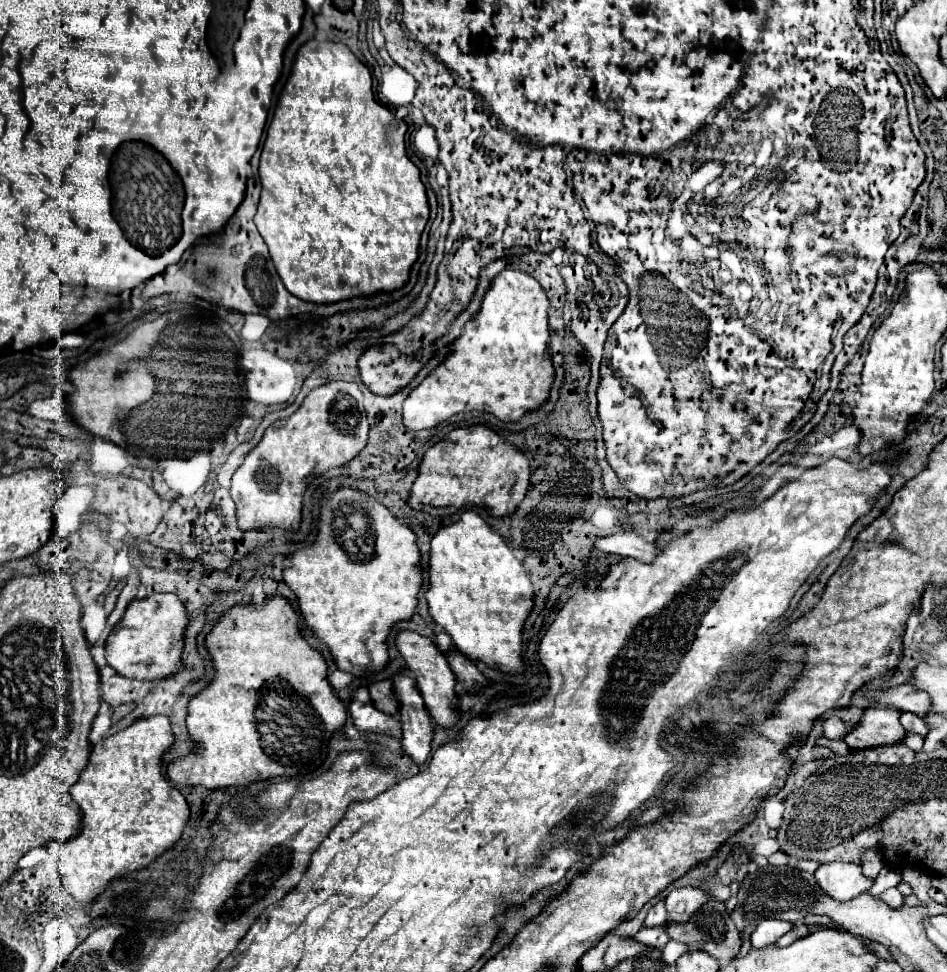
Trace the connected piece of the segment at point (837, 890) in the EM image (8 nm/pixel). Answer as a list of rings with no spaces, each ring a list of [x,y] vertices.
[[[824,863],[818,867],[814,877],[824,893],[838,901],[848,901],[872,887],[872,879],[868,879],[856,863]]]

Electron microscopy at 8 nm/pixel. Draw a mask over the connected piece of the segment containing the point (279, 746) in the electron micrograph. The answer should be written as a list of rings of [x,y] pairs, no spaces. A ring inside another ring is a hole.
[[[284,597],[264,601],[262,609],[236,605],[216,623],[206,645],[216,677],[200,695],[190,699],[186,723],[194,749],[168,767],[170,781],[194,787],[202,785],[206,789],[232,789],[274,777],[306,777],[318,771],[326,759],[332,735],[342,731],[346,723],[346,707],[328,683],[328,665],[322,653],[302,639],[298,615],[292,605]]]

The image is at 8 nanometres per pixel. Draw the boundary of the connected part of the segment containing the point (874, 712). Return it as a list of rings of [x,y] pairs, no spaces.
[[[872,707],[862,715],[862,723],[846,735],[846,743],[852,749],[872,749],[886,743],[904,741],[906,729],[900,725],[900,711],[894,707]]]

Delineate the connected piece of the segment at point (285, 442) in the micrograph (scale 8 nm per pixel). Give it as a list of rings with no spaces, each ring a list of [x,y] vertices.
[[[334,381],[310,391],[292,417],[266,429],[262,441],[234,473],[230,493],[236,503],[238,529],[280,527],[298,531],[306,479],[320,477],[352,461],[368,445],[368,431],[370,425],[362,403],[362,391],[356,383]]]

